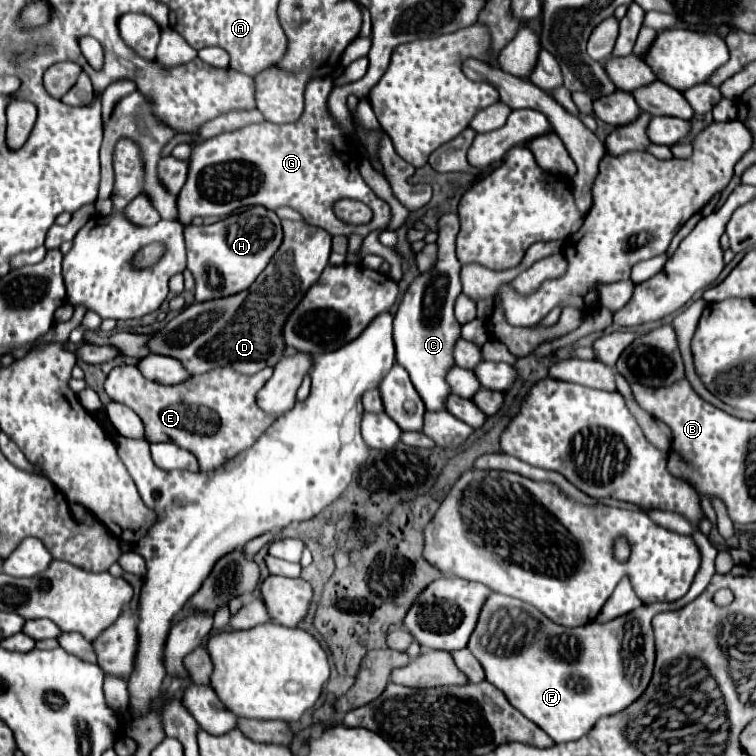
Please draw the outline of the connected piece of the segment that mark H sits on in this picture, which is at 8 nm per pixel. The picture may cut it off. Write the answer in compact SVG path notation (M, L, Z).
M250 207L242 213L232 213L230 217L212 225L186 225L184 239L188 251L188 269L196 277L196 303L246 291L282 245L282 235L278 215L266 207Z

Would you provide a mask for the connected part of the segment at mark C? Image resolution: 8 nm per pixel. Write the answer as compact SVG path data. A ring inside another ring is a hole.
M444 213L438 221L438 263L436 267L412 281L404 293L398 313L394 315L394 345L396 361L408 371L418 395L422 397L426 411L444 411L446 399L452 395L452 389L446 381L448 371L454 363L454 347L460 339L460 323L454 317L454 301L460 295L458 267L456 257L456 235L460 229L458 215Z

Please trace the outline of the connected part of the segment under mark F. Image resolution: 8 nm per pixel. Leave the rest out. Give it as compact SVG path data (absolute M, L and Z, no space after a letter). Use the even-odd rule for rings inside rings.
M698 533L692 535L694 541L698 543L698 549L702 551L702 567L698 569L698 575L688 591L686 597L672 601L672 603L650 603L650 605L640 605L638 609L616 617L612 621L606 623L586 623L580 627L562 627L554 621L550 621L546 615L542 615L536 607L522 603L518 599L506 597L506 595L490 595L490 601L486 601L486 609L478 619L478 627L474 629L474 635L468 643L468 649L474 653L474 657L482 663L484 671L486 671L486 679L496 685L500 691L506 693L506 699L510 701L512 707L516 707L522 715L526 715L530 721L534 721L542 731L546 731L554 743L568 743L574 739L584 737L586 733L590 733L590 729L594 727L594 723L602 717L608 715L616 715L620 711L624 711L626 707L630 707L636 699L640 699L640 695L646 691L650 679L652 679L652 671L654 671L654 659L656 659L656 645L654 645L654 633L652 633L652 617L660 611L666 609L678 609L680 605L688 605L690 601L694 601L710 583L710 579L714 577L714 559L718 549L708 541L706 535ZM500 609L520 609L526 611L526 633L522 635L522 639L514 645L514 649L510 651L510 655L494 655L488 653L482 645L480 645L480 637L488 631L488 623L492 613L500 611Z

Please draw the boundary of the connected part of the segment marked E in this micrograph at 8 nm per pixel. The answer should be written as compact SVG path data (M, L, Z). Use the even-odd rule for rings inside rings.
M120 365L106 377L104 389L112 401L124 403L140 415L146 427L148 443L174 441L178 447L190 451L198 459L200 471L210 473L254 445L272 425L274 419L262 413L256 405L256 393L270 377L270 367L252 377L238 375L230 371L230 367L220 367L218 371L208 371L206 375L194 375L186 383L166 387L146 379L138 367Z

